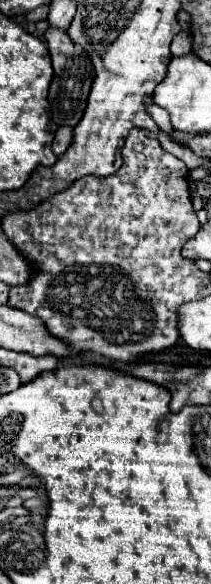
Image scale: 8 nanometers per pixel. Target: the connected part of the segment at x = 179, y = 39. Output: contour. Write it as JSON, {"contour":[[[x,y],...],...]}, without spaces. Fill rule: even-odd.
{"contour":[[[179,32],[173,42],[171,42],[171,54],[173,56],[183,56],[191,52],[191,34],[189,32]]]}

